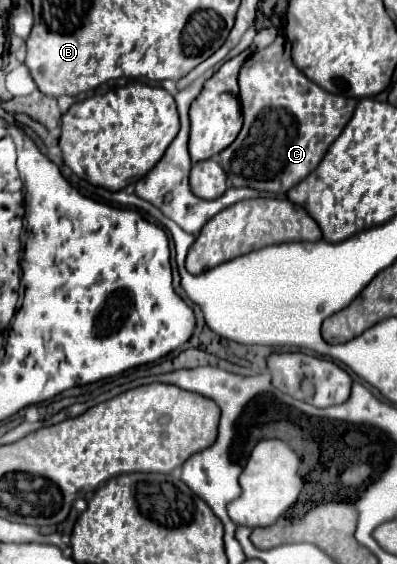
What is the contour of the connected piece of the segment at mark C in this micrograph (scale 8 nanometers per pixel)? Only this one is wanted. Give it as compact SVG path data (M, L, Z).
M277 35L271 45L257 49L243 63L239 71L239 101L243 109L243 129L237 139L219 153L221 167L231 185L271 193L287 193L315 171L329 145L349 123L357 105L353 97L331 95L307 79L293 65L289 41L283 35Z

